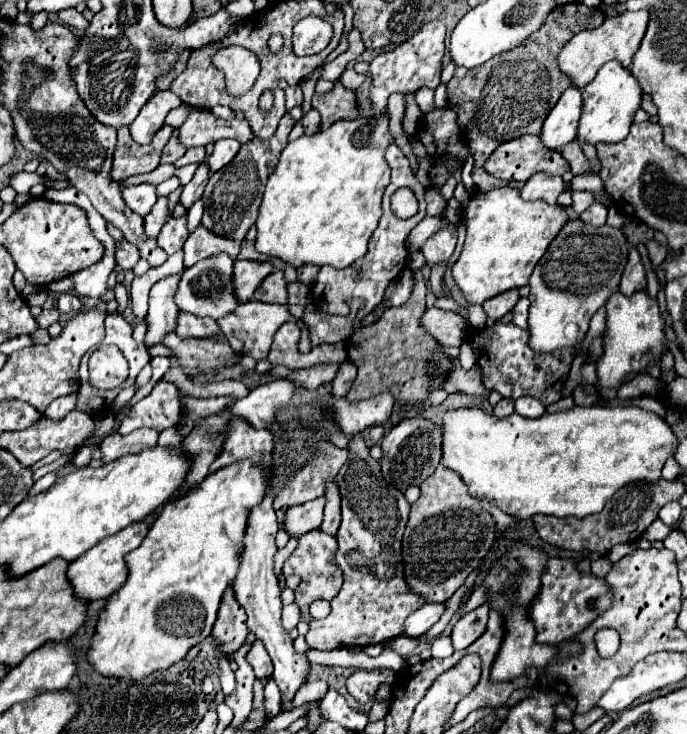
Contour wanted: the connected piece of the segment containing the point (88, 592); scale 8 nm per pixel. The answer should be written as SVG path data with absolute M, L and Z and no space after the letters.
M137 521L137 525L129 525L129 529L121 529L121 533L115 533L113 537L105 537L105 541L101 541L101 545L95 545L93 549L89 549L89 553L83 553L81 557L77 557L77 561L71 561L67 575L73 583L73 587L77 589L77 595L83 599L87 597L89 601L105 599L105 597L113 595L119 585L125 585L125 581L129 577L127 565L125 565L125 555L139 547L139 543L145 539L147 531L149 531L149 523Z

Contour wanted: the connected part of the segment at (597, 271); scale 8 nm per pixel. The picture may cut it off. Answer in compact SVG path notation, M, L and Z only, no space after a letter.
M579 219L569 221L539 259L529 279L529 347L551 353L577 345L585 337L593 313L619 287L627 253L629 247L621 229L609 225L593 227Z

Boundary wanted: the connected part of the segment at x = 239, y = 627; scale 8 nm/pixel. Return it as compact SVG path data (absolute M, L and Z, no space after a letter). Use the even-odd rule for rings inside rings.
M229 585L229 589L225 589L223 593L217 621L213 625L213 639L217 641L223 653L233 653L245 643L249 635L245 619L245 609L237 605L237 599L233 597L233 587Z

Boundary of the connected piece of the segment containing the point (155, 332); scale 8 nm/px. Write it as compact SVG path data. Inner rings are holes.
M181 273L163 277L157 281L149 293L149 313L147 313L147 337L145 345L161 343L163 335L175 329L177 319L177 303L173 301L173 293L177 291L177 281L181 279Z

